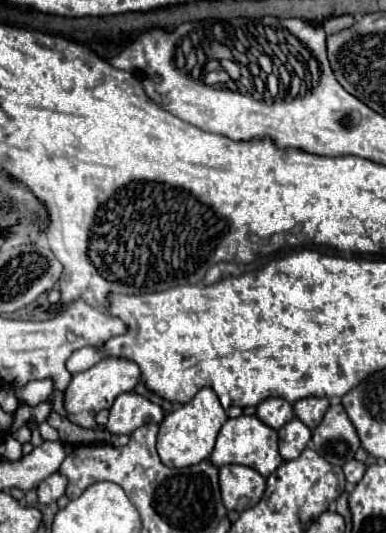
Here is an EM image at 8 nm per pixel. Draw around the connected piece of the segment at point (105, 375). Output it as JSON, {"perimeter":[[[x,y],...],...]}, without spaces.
{"perimeter":[[[112,356],[102,358],[96,366],[72,376],[70,386],[64,392],[64,410],[68,414],[80,414],[80,412],[98,414],[100,410],[110,408],[118,394],[134,390],[138,380],[140,380],[140,368],[134,362],[126,358],[112,358]]]}

